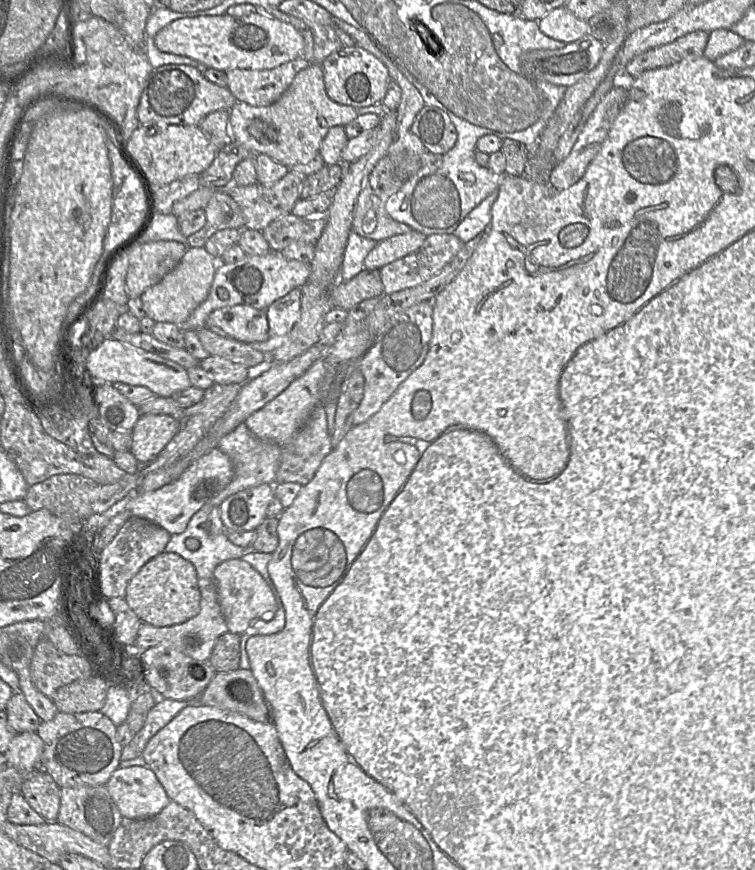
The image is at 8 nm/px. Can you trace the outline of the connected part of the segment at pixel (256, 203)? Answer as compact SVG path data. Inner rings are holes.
M289 171L272 186L232 184L226 190L240 206L245 217L245 228L262 231L273 221L291 214L300 199L304 178Z

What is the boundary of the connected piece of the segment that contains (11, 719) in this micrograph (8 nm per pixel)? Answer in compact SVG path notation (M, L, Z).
M13 692L14 694L5 708L9 728L15 734L28 731L36 732L42 720L27 702L22 692Z

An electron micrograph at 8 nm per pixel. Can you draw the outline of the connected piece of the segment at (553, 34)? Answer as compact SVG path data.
M565 6L553 9L540 19L538 24L546 36L566 43L574 42L591 33L589 22L577 18Z

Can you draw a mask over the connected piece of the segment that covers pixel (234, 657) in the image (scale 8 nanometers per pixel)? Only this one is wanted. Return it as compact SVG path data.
M230 631L216 640L208 661L217 673L226 673L239 668L240 643L241 634Z

